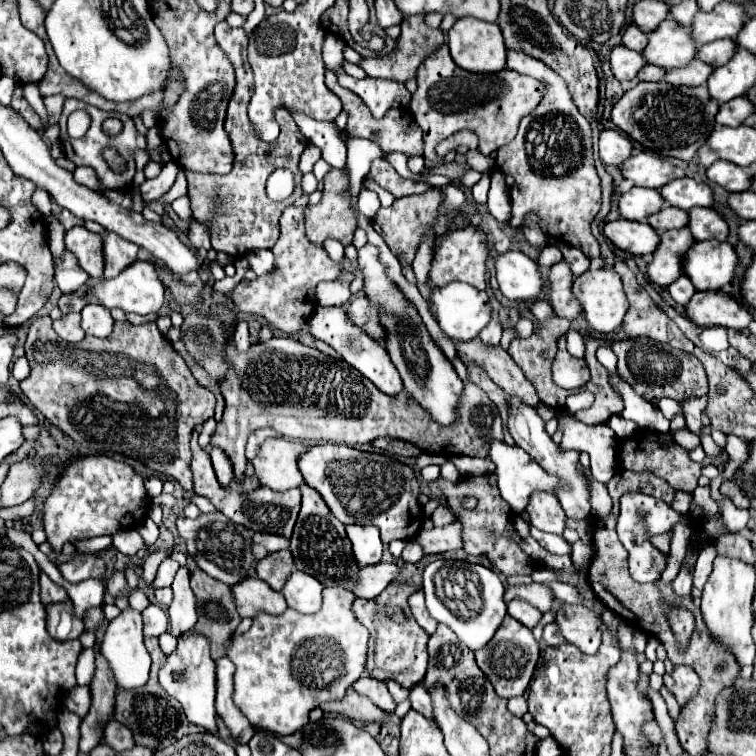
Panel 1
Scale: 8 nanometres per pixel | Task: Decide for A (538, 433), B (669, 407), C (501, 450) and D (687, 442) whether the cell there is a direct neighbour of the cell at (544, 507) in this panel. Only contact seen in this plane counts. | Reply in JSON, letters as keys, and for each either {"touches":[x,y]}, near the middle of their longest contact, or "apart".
{"A":{"touches":[559,503]},"B":"apart","C":{"touches":[531,493]},"D":"apart"}

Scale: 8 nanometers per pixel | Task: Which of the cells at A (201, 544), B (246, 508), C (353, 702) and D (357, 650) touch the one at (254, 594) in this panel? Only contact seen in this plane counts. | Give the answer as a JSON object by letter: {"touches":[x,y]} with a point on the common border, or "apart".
{"A":{"touches":[239,581]},"B":"apart","C":"apart","D":{"touches":[270,612]}}

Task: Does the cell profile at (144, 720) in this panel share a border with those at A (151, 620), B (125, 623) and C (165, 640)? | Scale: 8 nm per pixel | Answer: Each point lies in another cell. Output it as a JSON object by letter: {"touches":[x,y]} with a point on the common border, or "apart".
{"A":{"touches":[150,636]},"B":{"touches":[149,669]},"C":{"touches":[161,648]}}

